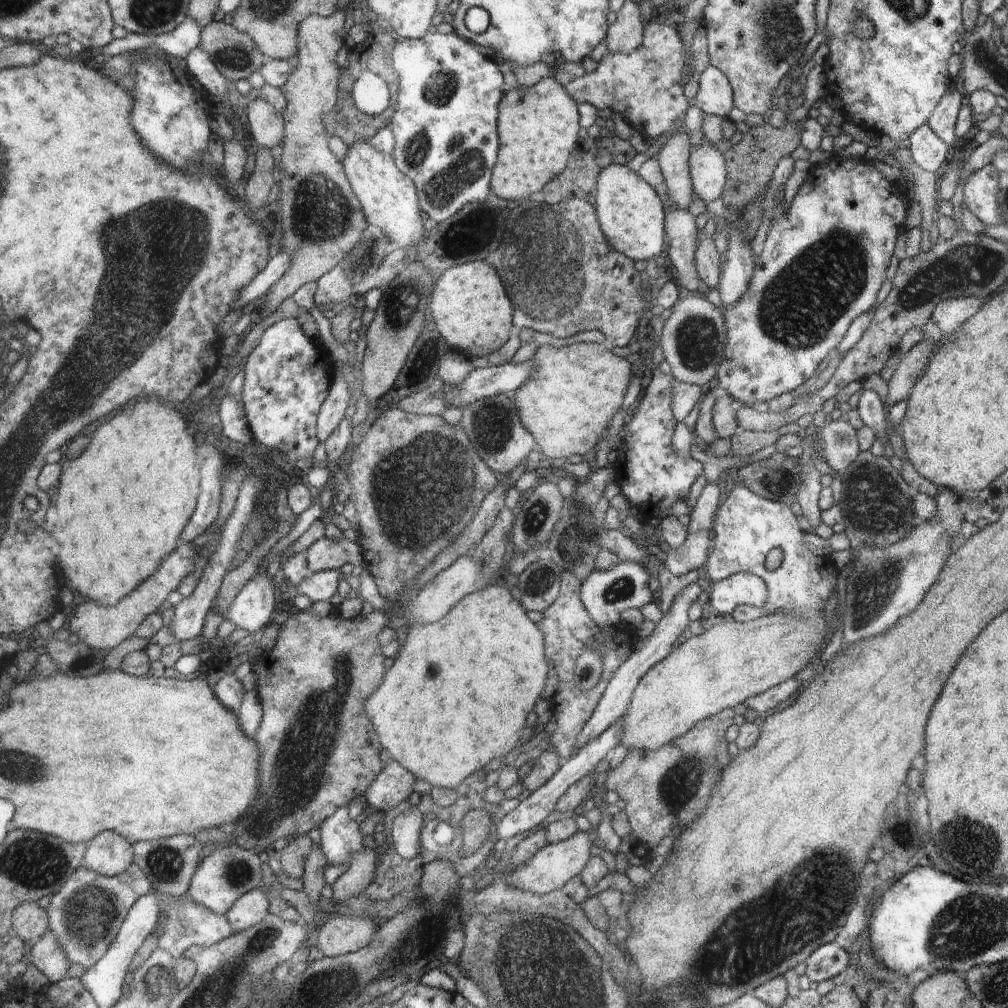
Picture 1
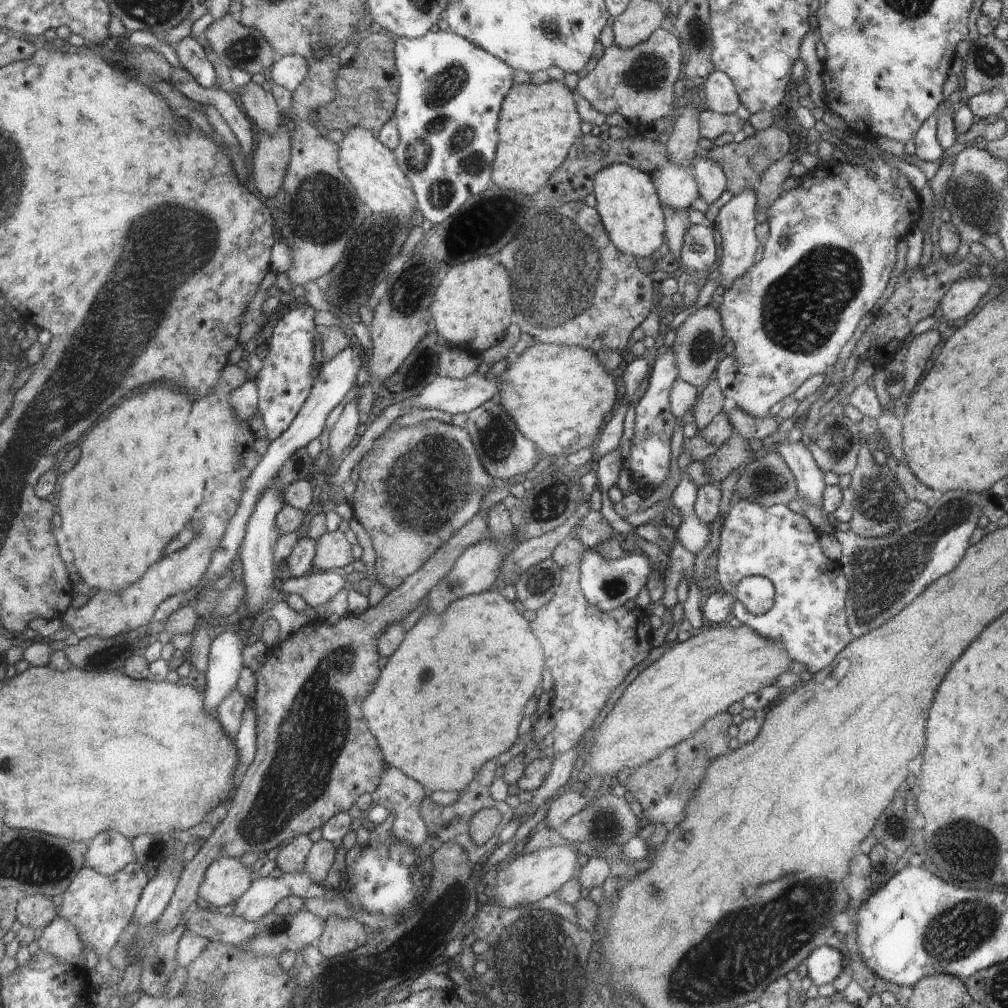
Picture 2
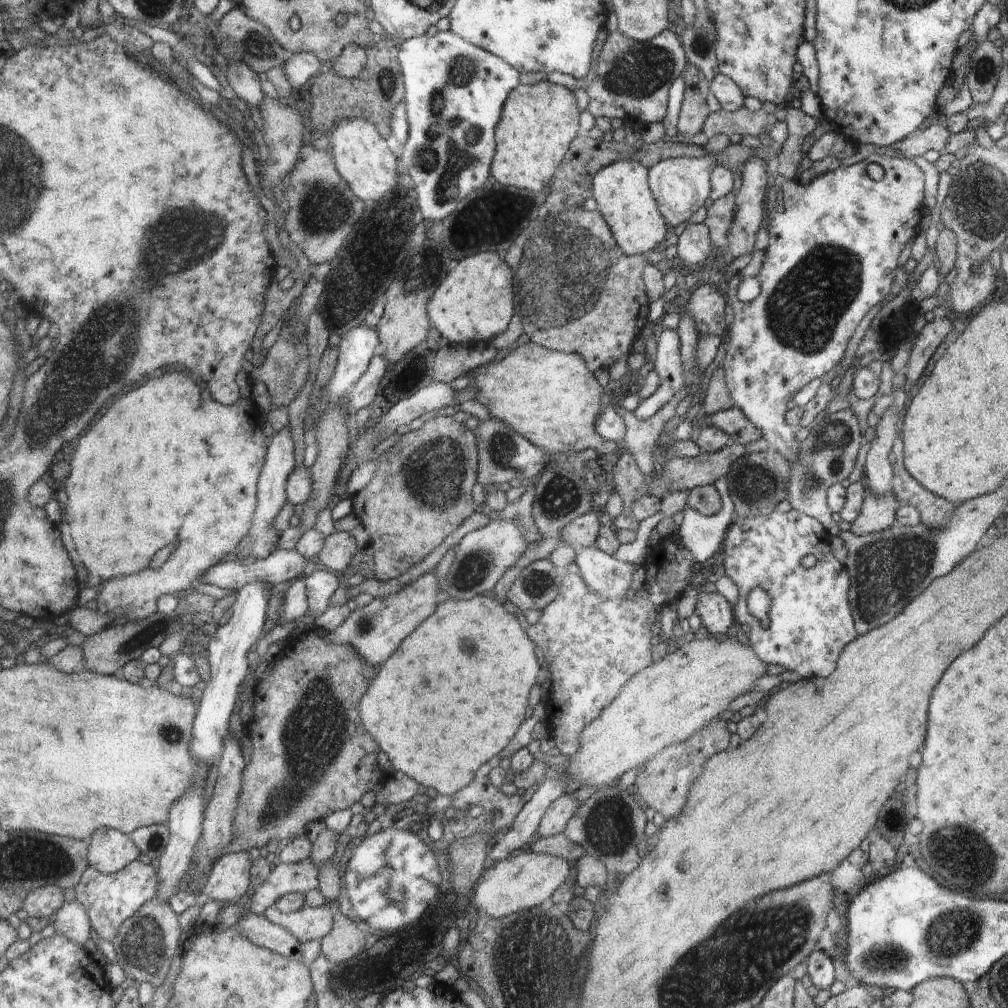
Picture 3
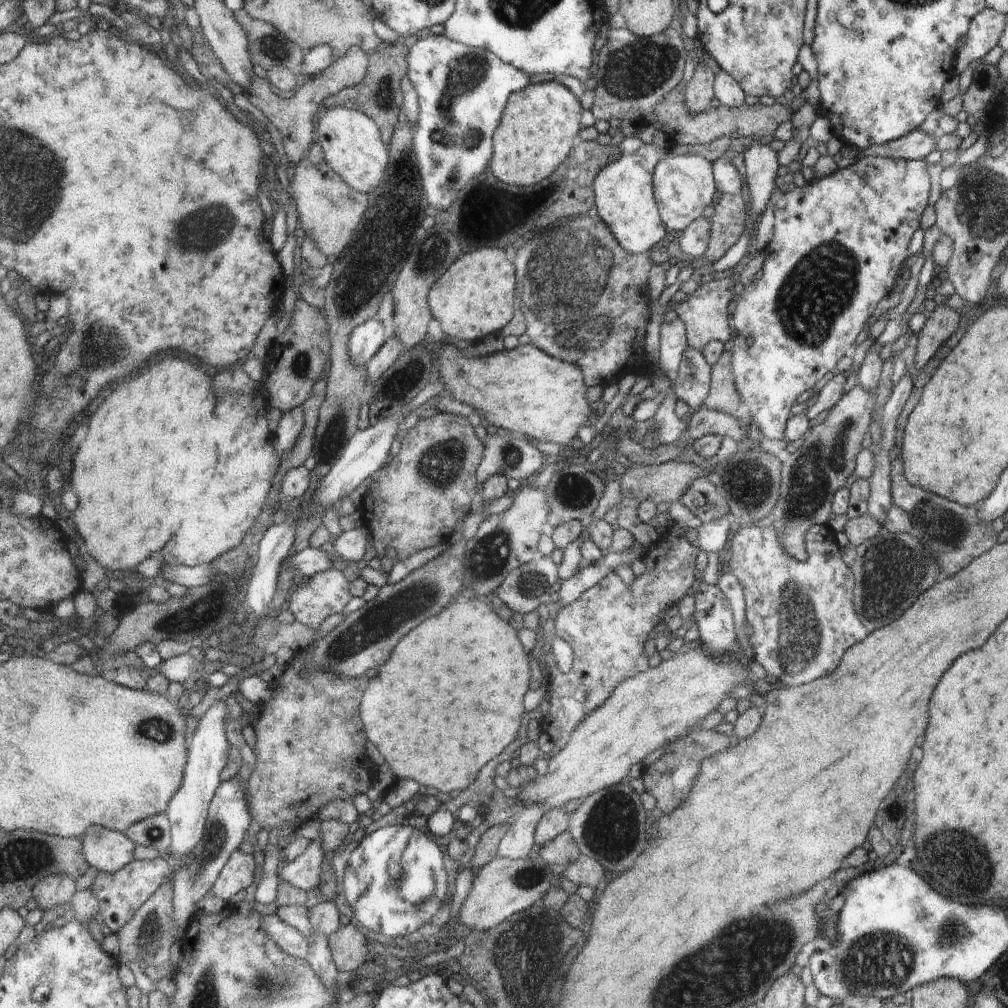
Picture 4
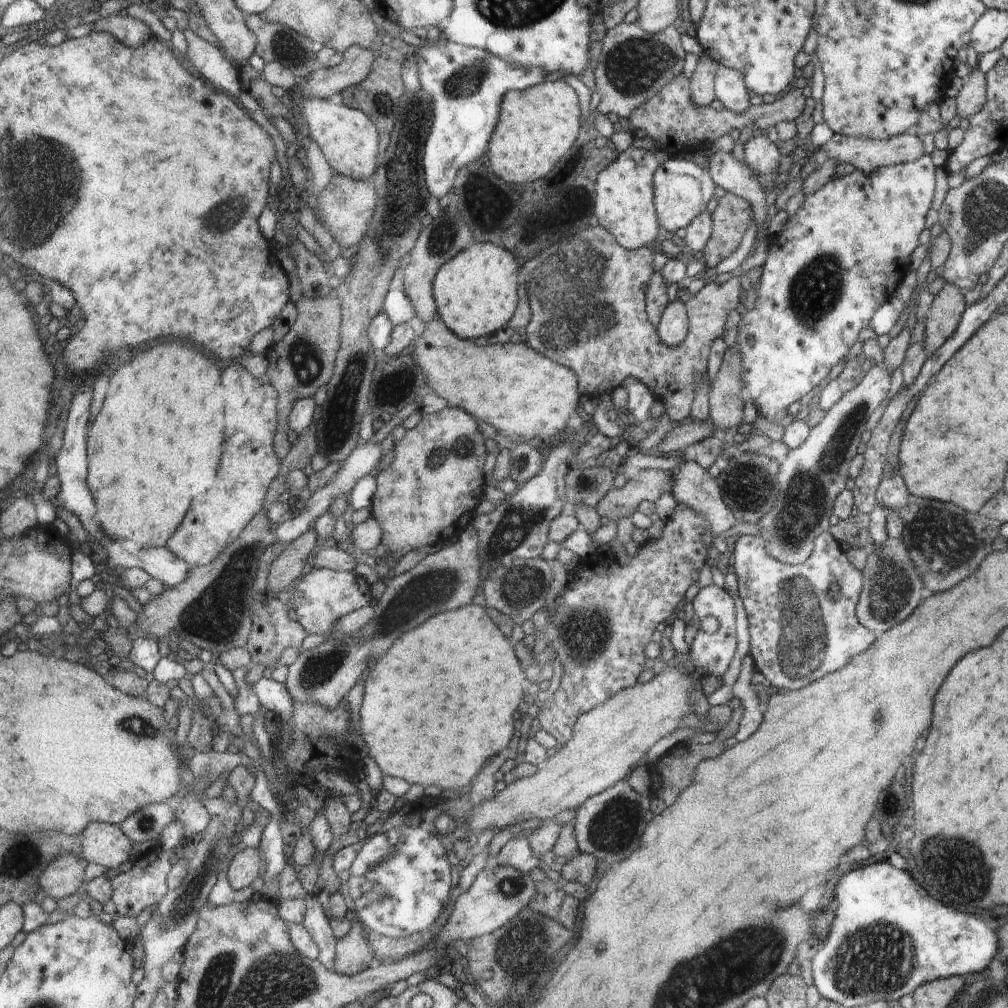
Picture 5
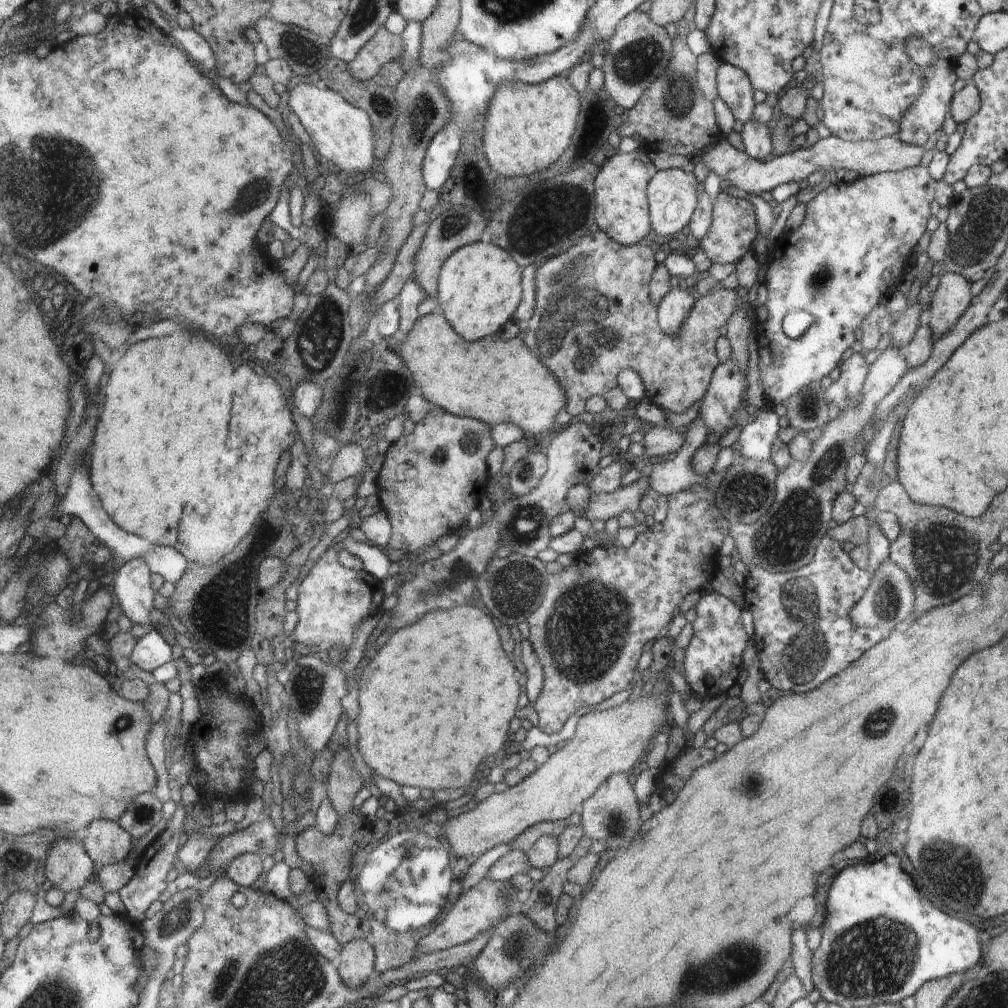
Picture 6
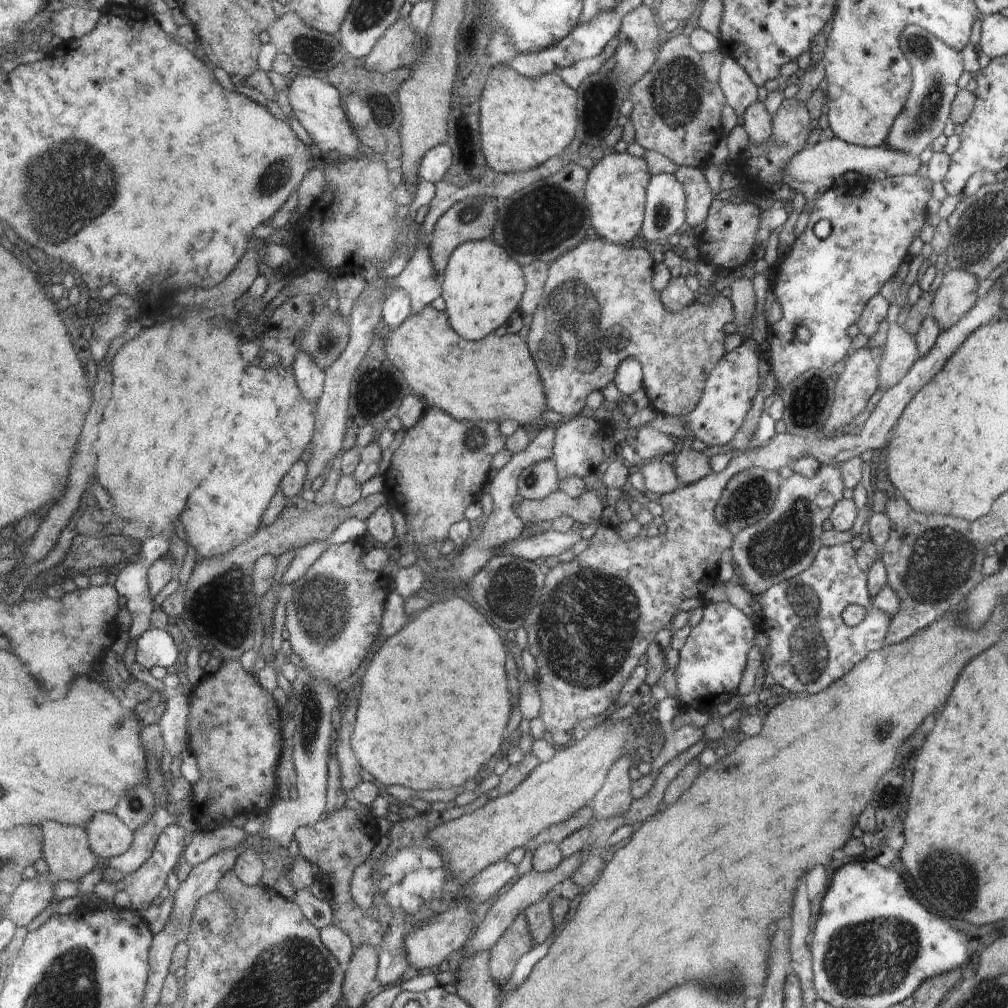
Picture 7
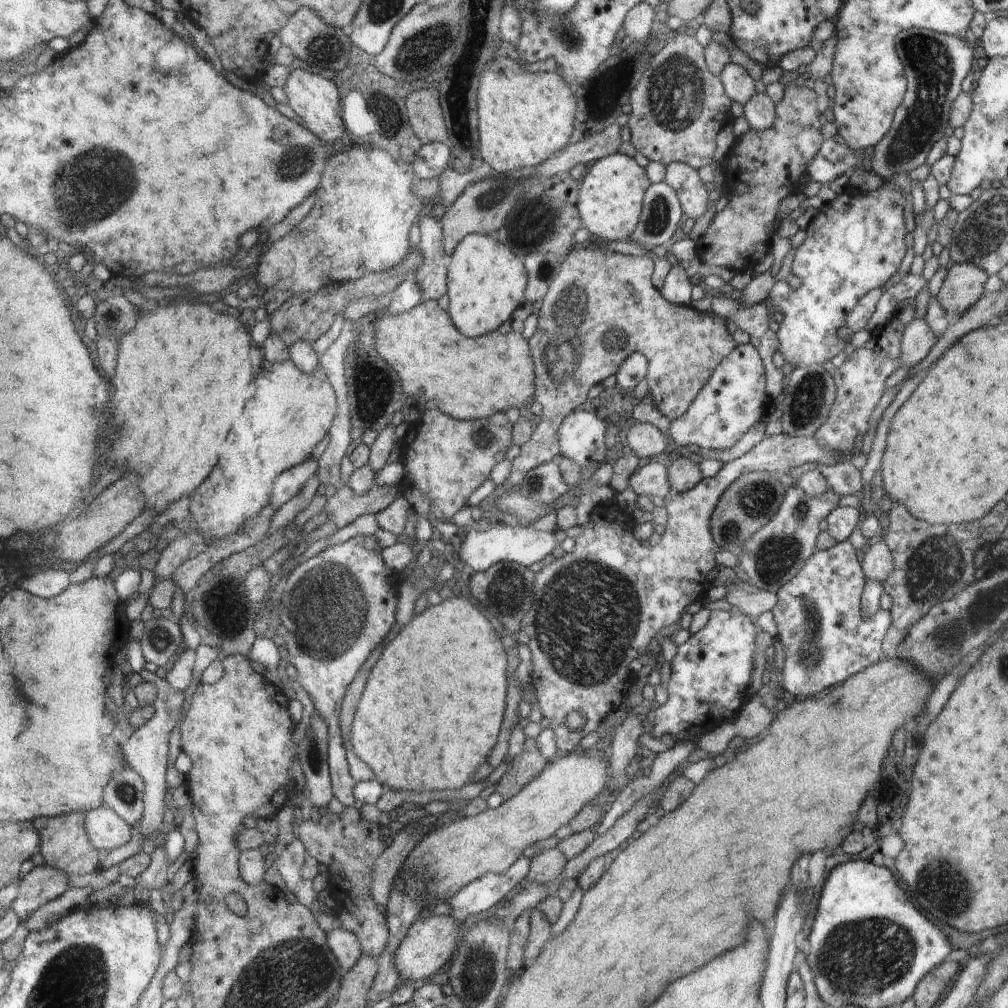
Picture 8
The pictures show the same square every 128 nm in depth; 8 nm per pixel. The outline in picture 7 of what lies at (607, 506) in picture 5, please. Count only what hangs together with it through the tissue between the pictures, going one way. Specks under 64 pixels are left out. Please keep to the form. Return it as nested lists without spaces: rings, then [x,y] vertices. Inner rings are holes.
[[[558,490],[548,495],[546,499],[517,500],[515,505],[516,516],[524,523],[550,521],[559,516],[570,516],[580,526],[588,526],[598,522],[602,516],[603,503],[594,491],[585,490],[578,498],[570,498]]]

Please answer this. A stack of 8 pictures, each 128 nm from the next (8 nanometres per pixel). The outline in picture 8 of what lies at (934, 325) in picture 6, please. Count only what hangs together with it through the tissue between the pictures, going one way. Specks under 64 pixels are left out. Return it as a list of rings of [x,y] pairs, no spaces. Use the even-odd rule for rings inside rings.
[[[953,263],[937,295],[940,306],[949,313],[950,319],[961,316],[982,294],[986,272],[976,264]]]

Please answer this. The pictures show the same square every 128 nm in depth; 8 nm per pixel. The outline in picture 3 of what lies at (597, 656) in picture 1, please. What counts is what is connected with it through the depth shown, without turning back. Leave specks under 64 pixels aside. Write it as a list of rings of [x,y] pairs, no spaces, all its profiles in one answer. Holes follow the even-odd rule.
[[[595,545],[577,550],[574,562],[590,589],[604,598],[625,598],[638,568],[616,560],[614,555],[598,550]]]

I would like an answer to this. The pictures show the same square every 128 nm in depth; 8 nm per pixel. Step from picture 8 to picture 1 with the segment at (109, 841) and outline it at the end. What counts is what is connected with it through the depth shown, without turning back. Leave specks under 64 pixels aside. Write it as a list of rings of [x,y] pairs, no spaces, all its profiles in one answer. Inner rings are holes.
[[[104,831],[89,843],[87,866],[100,874],[116,877],[135,864],[135,845],[118,831]]]

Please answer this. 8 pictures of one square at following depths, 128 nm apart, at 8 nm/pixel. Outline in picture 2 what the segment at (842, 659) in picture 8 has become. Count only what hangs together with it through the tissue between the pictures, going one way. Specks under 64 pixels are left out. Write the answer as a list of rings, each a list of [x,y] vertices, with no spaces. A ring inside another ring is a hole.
[[[738,500],[725,515],[718,546],[719,560],[715,571],[716,585],[719,589],[734,596],[740,580],[749,576],[760,575],[768,578],[774,585],[776,598],[772,608],[763,615],[755,615],[738,600],[734,600],[734,617],[743,625],[752,628],[764,638],[778,640],[786,646],[792,662],[806,666],[808,672],[818,672],[832,664],[836,654],[846,648],[850,642],[850,632],[846,626],[844,600],[848,590],[844,571],[838,563],[824,552],[820,542],[821,533],[804,514],[789,509],[786,505],[774,505],[766,508],[748,500]]]

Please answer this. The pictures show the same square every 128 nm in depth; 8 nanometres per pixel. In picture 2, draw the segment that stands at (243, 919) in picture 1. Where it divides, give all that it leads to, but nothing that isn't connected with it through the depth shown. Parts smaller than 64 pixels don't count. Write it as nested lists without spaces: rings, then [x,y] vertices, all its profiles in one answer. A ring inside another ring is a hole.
[[[307,871],[298,874],[283,873],[278,877],[260,877],[228,912],[242,916],[248,922],[257,922],[287,896],[323,898],[326,892],[310,878]]]

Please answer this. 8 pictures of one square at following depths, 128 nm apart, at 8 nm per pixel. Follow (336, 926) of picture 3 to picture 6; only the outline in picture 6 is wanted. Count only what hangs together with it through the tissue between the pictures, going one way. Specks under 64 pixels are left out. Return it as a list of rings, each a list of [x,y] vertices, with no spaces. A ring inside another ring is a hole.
[[[354,939],[342,946],[338,968],[348,988],[360,988],[370,978],[374,966],[374,951],[366,939]]]

